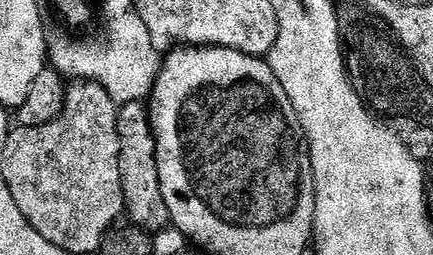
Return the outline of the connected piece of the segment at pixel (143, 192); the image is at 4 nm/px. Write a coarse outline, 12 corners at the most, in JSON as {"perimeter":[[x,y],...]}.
{"perimeter":[[144,102],[120,104],[124,214],[147,232],[170,226],[157,136]]}

